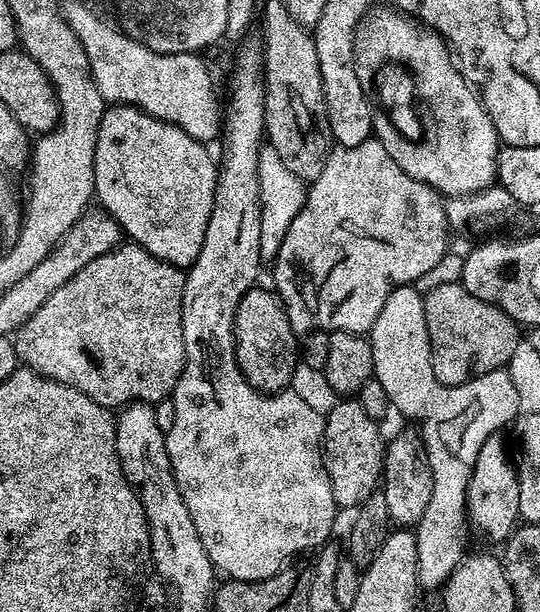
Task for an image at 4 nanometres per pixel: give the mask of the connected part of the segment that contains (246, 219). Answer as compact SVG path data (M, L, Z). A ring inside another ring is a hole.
M254 42L240 48L234 59L234 69L230 75L230 100L227 103L225 100L220 111L222 159L220 155L217 160L218 180L212 213L208 217L204 245L182 280L182 336L186 360L172 392L175 407L172 427L164 434L170 472L180 489L180 497L184 497L184 505L188 505L192 525L196 525L196 533L208 557L226 577L256 581L275 575L289 560L286 559L289 555L309 547L321 548L334 527L336 504L322 454L323 412L318 412L294 389L277 393L256 391L242 376L242 370L234 360L234 311L242 296L255 286L254 278L260 264L262 202L258 158L266 130L266 80L262 78L261 46Z

